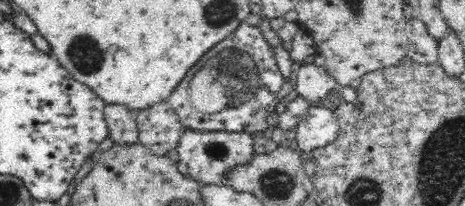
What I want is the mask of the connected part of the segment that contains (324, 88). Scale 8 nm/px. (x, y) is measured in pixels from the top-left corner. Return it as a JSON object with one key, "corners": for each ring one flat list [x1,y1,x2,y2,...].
{"corners":[[301,64,295,68,294,76,297,80,296,91,312,105,329,104,329,93,336,91,343,100,350,103,357,101,357,88,342,86,334,80,329,72,315,64]]}

